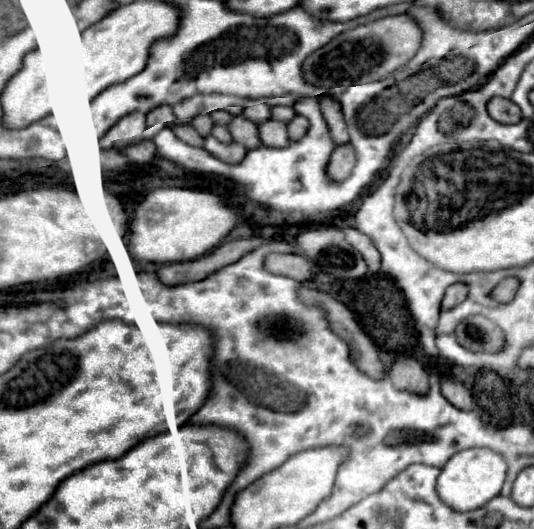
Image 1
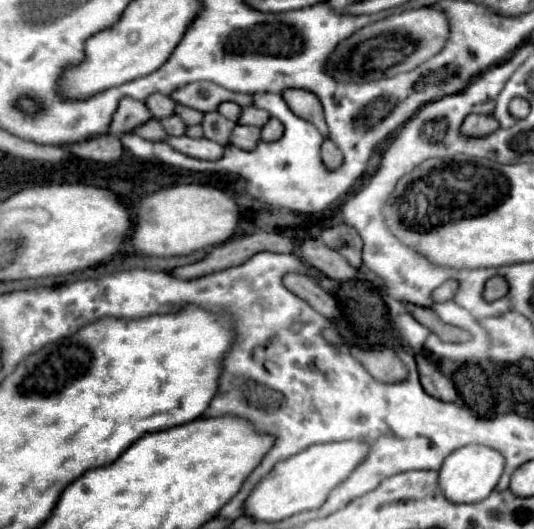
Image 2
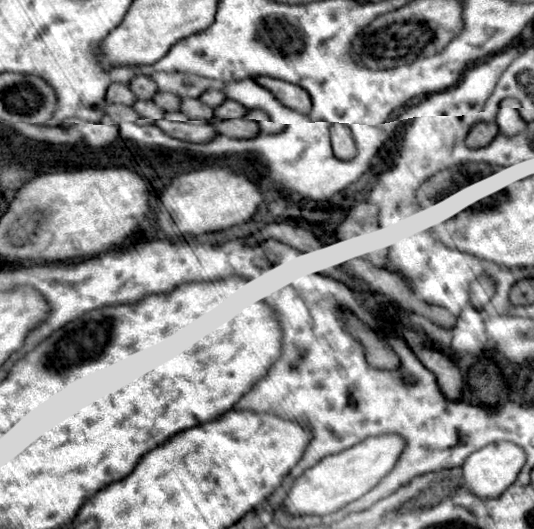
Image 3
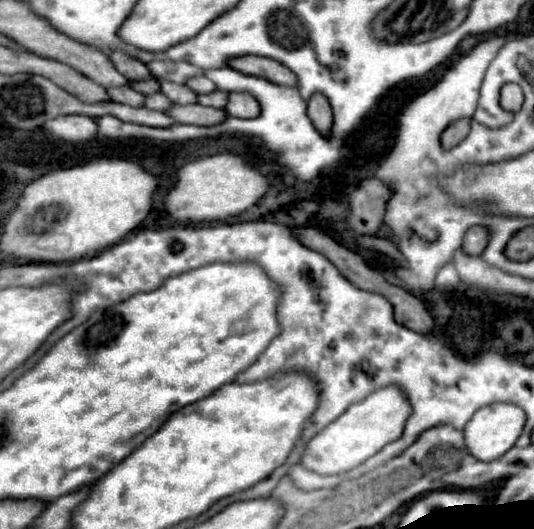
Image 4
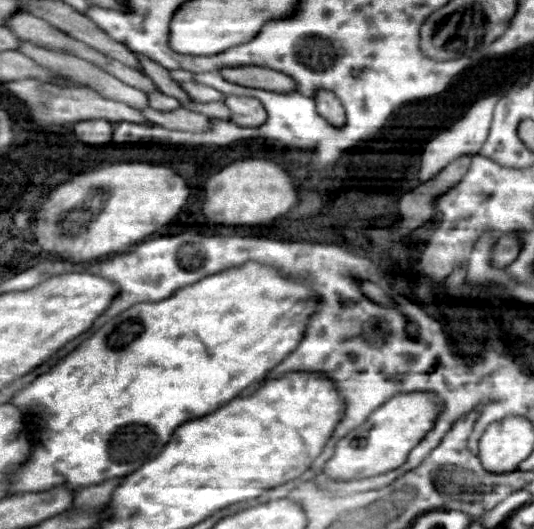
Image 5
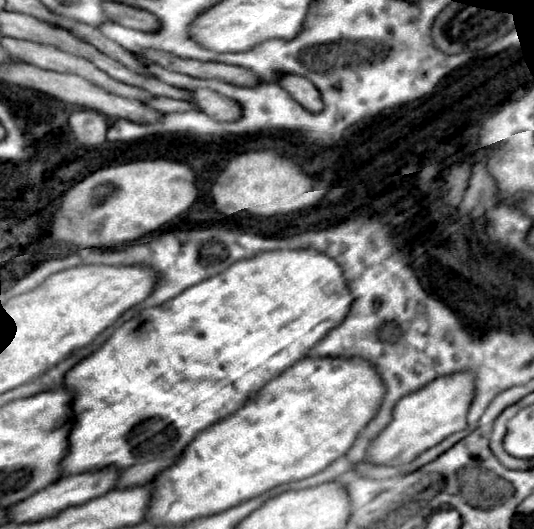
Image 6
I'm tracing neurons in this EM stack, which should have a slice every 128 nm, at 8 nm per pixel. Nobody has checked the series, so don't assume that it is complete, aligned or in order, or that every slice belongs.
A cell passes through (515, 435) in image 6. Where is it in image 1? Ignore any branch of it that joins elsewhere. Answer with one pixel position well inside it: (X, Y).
(472, 477)

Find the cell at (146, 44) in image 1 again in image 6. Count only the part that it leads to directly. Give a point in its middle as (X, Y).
(261, 10)

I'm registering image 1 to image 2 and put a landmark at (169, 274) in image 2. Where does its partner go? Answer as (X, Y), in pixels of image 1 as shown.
(185, 269)

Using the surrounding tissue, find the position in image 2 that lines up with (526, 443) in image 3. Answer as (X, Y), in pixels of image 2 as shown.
(514, 437)

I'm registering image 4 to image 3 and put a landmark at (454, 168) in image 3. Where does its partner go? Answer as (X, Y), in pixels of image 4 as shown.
(437, 151)

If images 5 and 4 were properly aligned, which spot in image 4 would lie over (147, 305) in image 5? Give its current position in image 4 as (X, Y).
(141, 295)

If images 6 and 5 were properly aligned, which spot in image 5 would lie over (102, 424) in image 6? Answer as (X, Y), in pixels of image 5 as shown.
(92, 426)

